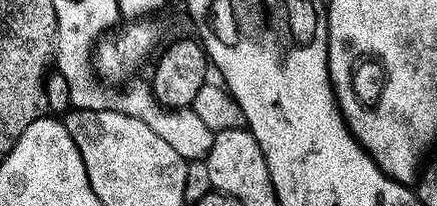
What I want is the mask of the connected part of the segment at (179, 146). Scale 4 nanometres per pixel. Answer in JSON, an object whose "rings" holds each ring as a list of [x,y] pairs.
{"rings":[[[85,67],[81,71],[64,72],[68,81],[69,104],[72,108],[81,110],[113,110],[120,114],[130,115],[132,118],[141,119],[147,123],[151,131],[166,140],[179,156],[187,163],[203,161],[214,142],[214,131],[209,129],[199,115],[190,107],[187,109],[165,109],[155,99],[152,86],[140,77],[132,78],[125,86],[119,88],[101,82],[92,71]]]}

